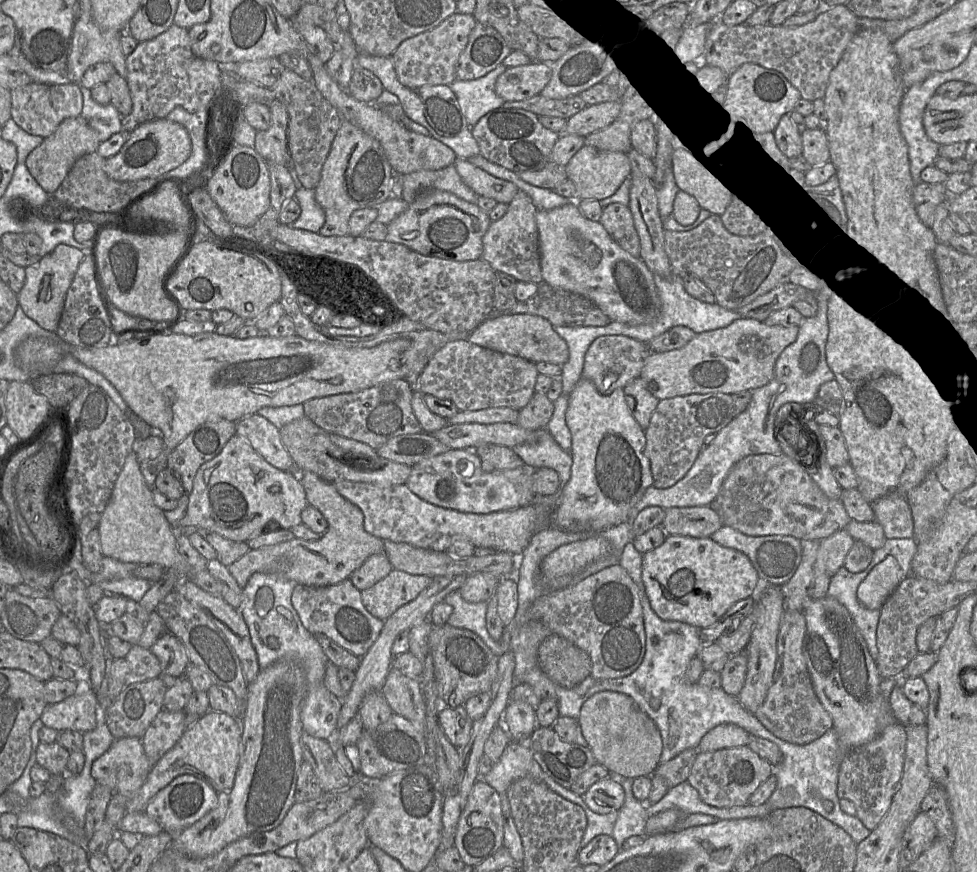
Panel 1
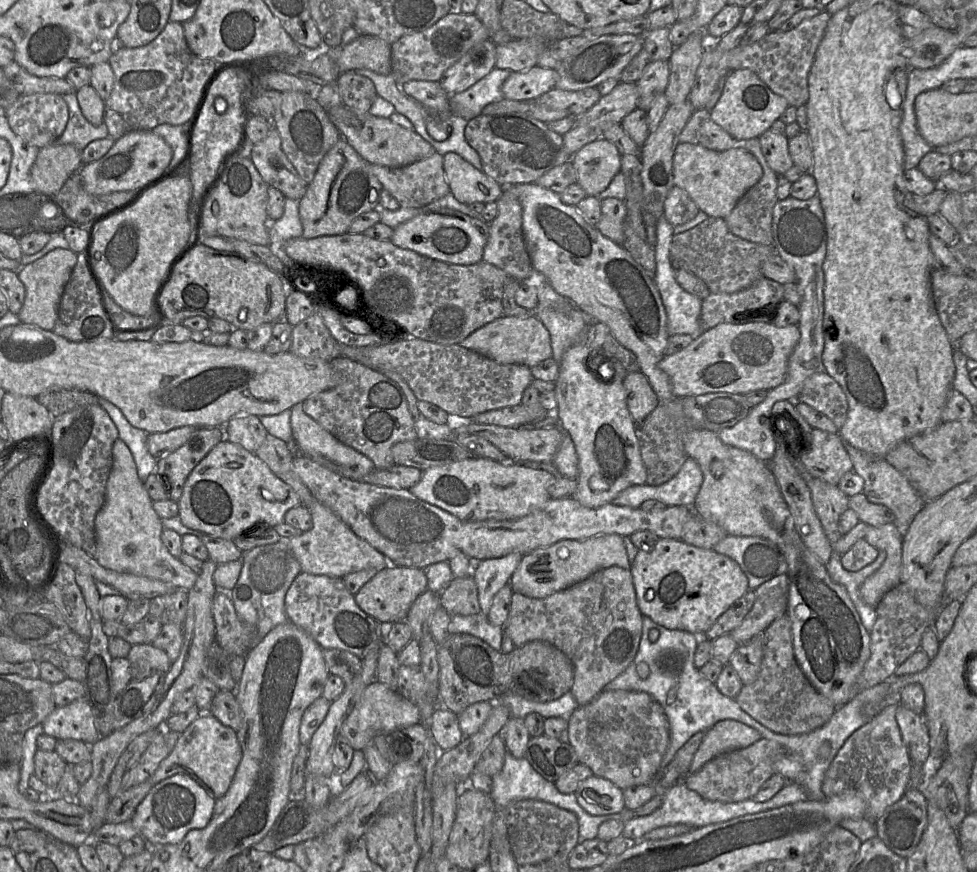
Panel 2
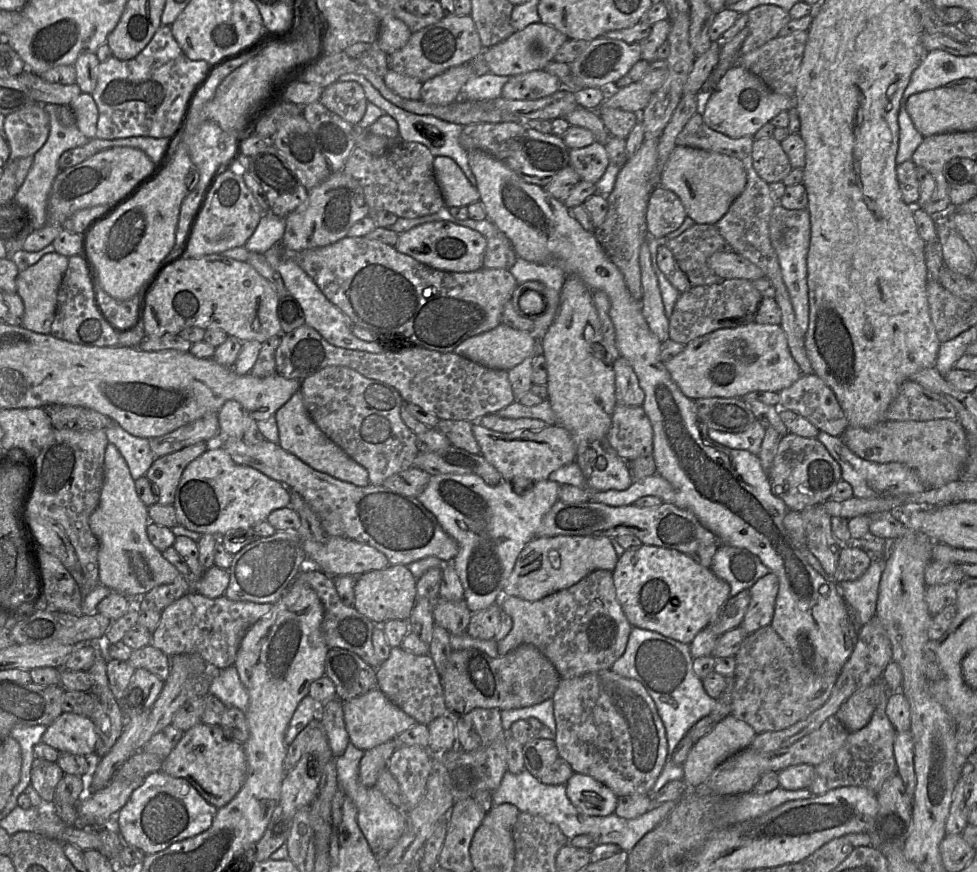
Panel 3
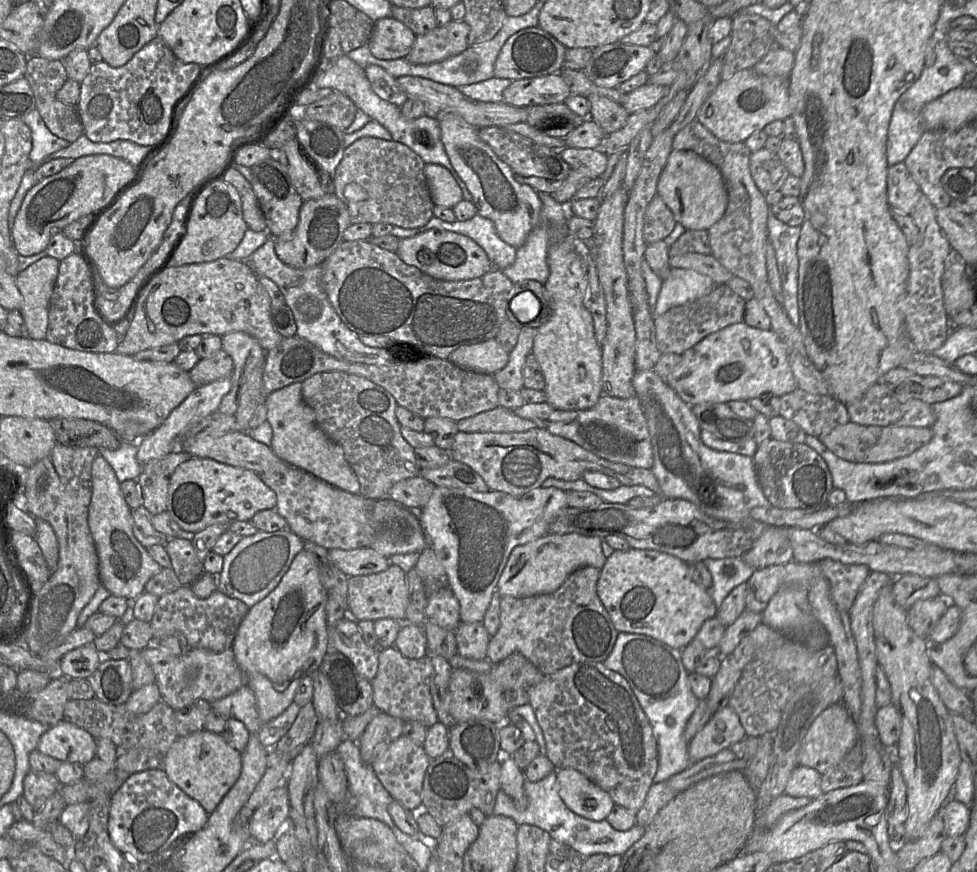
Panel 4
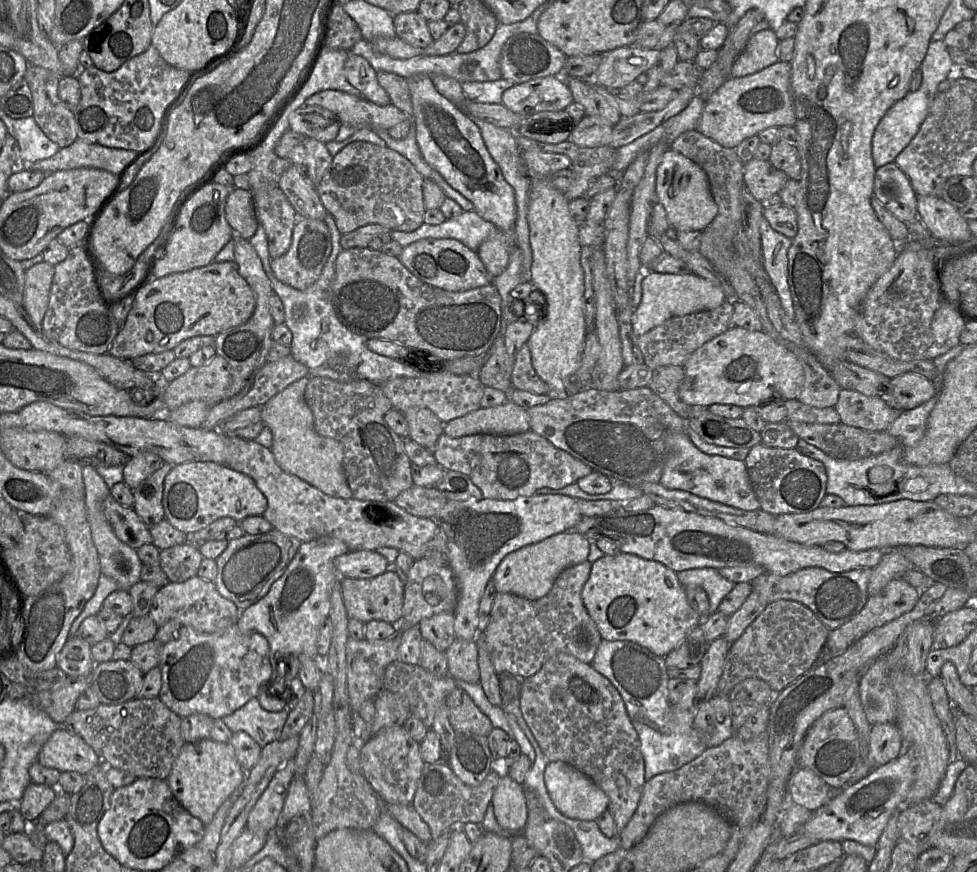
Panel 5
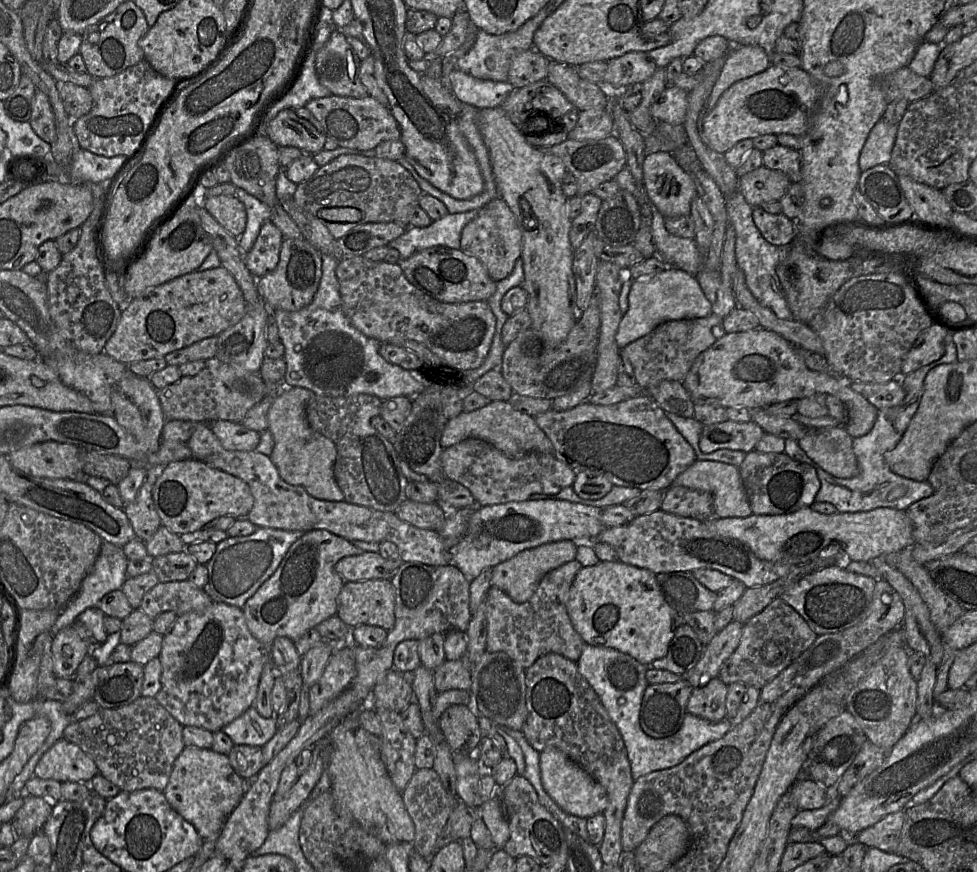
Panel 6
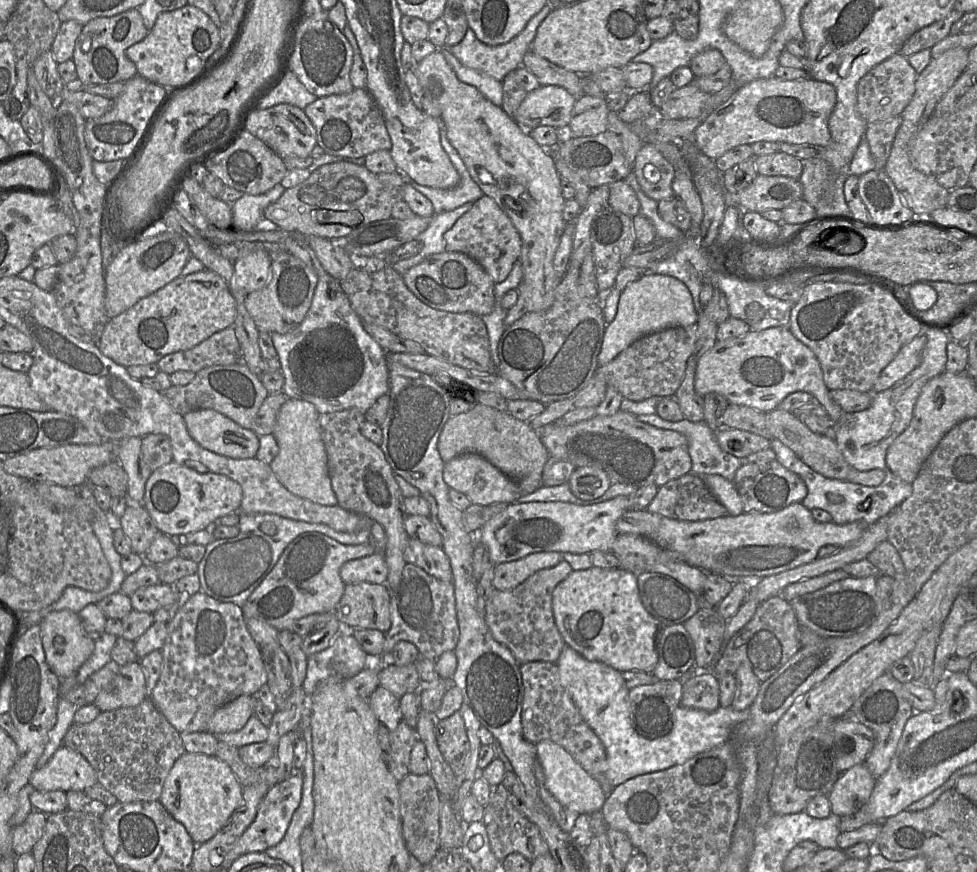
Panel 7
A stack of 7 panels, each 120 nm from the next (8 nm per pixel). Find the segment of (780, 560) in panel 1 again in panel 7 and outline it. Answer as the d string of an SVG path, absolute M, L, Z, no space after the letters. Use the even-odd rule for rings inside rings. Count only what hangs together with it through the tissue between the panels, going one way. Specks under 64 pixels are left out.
M644 572L637 581L644 608L664 627L683 624L700 610L698 594L672 576Z

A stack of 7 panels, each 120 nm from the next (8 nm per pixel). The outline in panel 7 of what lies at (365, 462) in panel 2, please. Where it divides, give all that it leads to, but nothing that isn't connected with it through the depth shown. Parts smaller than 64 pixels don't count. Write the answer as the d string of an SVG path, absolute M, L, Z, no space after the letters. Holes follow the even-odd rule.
M289 398L282 404L277 413L276 423L272 433L278 444L278 454L269 465L279 482L292 494L313 503L332 506L337 505L338 501L329 477L327 453L318 421L319 414L315 406L305 400Z

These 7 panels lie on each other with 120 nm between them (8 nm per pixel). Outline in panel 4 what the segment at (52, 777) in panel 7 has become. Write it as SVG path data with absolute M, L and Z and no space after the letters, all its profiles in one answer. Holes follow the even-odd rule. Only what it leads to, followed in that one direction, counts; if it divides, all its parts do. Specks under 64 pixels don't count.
M61 720L40 736L36 748L61 762L85 765L94 756L96 739L83 728Z

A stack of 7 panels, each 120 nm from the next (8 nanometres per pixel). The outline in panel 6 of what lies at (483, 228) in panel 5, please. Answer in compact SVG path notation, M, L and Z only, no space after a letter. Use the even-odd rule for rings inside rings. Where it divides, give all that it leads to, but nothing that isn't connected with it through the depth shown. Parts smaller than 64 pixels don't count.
M478 210L449 213L425 227L408 227L401 236L390 241L387 246L399 251L400 260L433 246L460 249L461 232L465 225L477 216Z

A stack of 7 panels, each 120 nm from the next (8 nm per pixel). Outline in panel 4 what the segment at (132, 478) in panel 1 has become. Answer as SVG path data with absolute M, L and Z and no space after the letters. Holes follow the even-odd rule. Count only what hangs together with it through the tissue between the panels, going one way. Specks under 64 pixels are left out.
M98 455L91 469L92 495L88 526L98 556L98 574L101 584L114 596L135 600L145 591L148 580L162 570L147 549L133 534L132 509L126 503L116 474L107 460Z

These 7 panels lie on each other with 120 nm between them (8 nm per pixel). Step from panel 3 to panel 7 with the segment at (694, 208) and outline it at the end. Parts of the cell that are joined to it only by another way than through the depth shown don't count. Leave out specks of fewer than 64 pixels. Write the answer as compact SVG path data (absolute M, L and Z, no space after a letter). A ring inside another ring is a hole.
M643 144L636 155L632 172L649 198L658 202L674 196L672 182L675 168L653 144Z

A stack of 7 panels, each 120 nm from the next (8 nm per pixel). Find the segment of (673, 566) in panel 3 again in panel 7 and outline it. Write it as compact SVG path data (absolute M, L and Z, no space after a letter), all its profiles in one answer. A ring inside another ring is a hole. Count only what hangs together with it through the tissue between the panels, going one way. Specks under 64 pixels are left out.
M620 567L573 570L555 587L552 606L566 646L584 658L605 663L622 673L652 673L657 666L656 645L666 627L644 608L635 573Z

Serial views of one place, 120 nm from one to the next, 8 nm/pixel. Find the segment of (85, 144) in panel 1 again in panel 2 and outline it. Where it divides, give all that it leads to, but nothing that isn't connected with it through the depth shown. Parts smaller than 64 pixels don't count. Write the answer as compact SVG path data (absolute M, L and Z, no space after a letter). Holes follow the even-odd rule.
M53 142L40 148L31 167L36 191L55 196L69 177L82 166L81 150L72 144Z

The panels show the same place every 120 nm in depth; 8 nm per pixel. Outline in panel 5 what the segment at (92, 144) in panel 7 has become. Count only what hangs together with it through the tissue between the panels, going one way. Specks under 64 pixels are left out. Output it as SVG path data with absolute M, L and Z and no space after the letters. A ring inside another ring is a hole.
M152 45L114 72L104 72L95 66L79 71L81 99L74 112L78 138L110 148L146 152L158 139L169 105L192 72L166 63Z

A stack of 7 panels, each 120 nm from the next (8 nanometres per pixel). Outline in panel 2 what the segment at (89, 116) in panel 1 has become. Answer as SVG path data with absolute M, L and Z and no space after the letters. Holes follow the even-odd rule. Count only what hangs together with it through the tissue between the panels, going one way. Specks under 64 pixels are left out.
M76 91L63 95L68 105L69 119L62 135L55 141L60 144L72 144L79 150L83 150L92 141L108 136L107 126L102 123L93 125L82 114Z

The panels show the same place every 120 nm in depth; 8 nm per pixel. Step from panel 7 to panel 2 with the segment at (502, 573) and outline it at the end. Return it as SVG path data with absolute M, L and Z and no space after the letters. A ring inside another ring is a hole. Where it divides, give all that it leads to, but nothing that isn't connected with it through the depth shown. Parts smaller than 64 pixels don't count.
M599 534L585 539L563 539L523 555L510 579L510 586L514 593L532 598L545 598L585 580L598 570L610 566L630 569L630 565L622 536L619 534Z

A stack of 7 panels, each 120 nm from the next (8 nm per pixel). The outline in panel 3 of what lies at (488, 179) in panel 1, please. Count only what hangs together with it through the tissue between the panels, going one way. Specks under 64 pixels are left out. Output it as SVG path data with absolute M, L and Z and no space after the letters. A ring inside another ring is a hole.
M447 156L435 157L434 175L441 190L445 206L462 207L479 201L479 192L458 164Z

